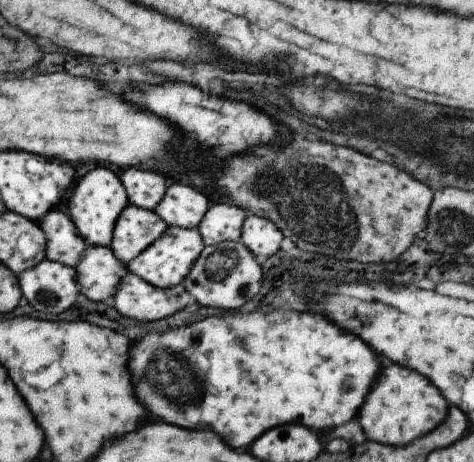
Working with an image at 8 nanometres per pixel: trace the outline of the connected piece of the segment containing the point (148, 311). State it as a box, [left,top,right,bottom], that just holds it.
[112,272,193,322]

